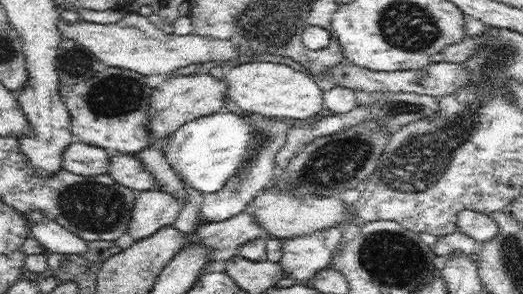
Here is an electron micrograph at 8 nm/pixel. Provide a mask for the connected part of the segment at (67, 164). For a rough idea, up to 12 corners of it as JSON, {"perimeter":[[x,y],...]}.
{"perimeter":[[79,141],[62,167],[80,176],[109,172],[107,149]]}

